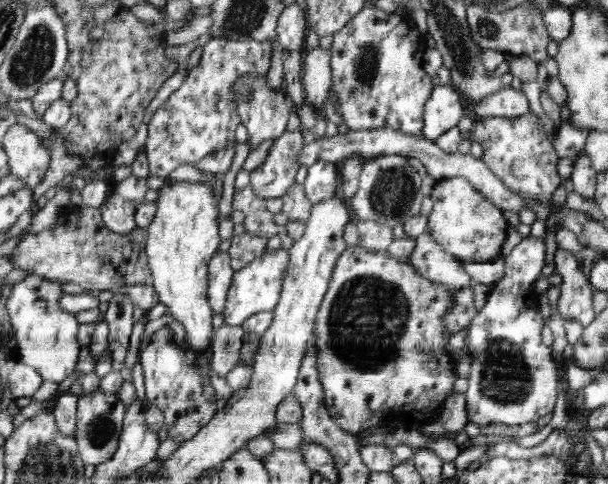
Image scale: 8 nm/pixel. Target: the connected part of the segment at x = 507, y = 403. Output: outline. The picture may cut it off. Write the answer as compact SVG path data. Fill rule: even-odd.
M528 235L511 250L507 256L502 256L505 272L503 278L492 285L487 303L477 311L471 320L465 335L465 349L471 357L468 388L464 392L468 422L485 428L489 424L527 424L536 422L541 416L553 412L559 394L562 376L557 369L551 347L543 344L541 330L543 330L543 315L537 307L531 308L529 295L532 287L545 266L545 241Z

